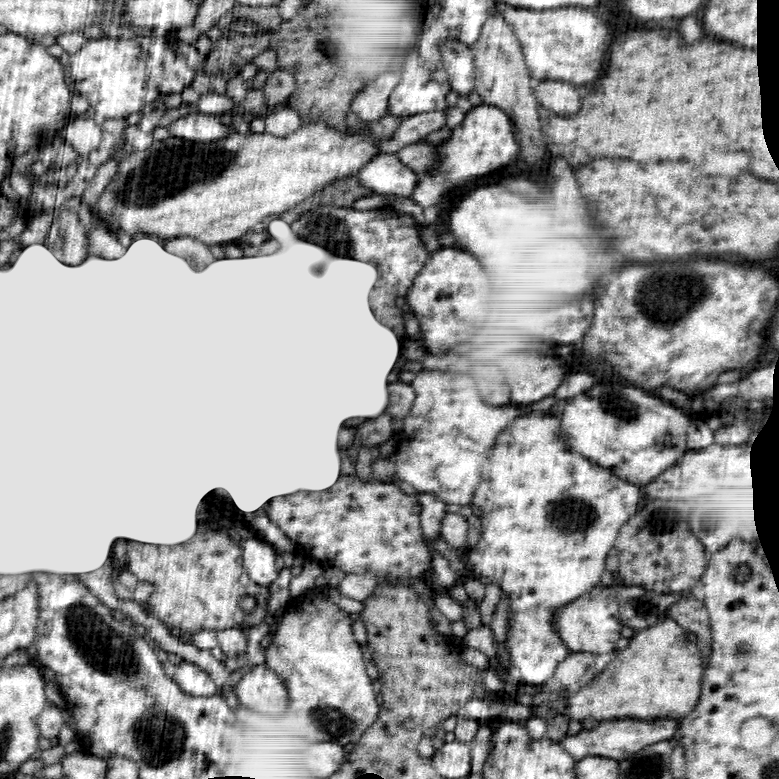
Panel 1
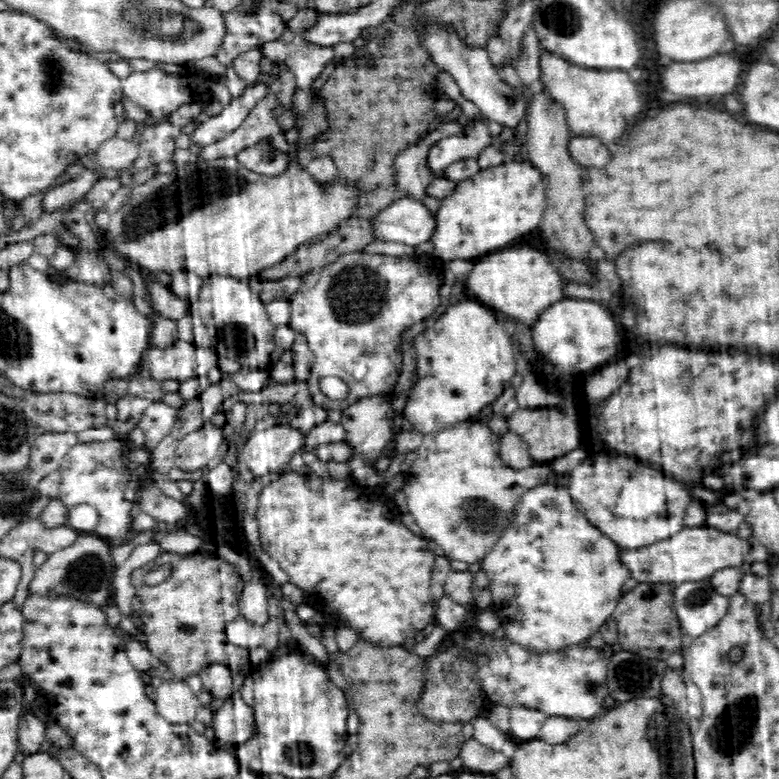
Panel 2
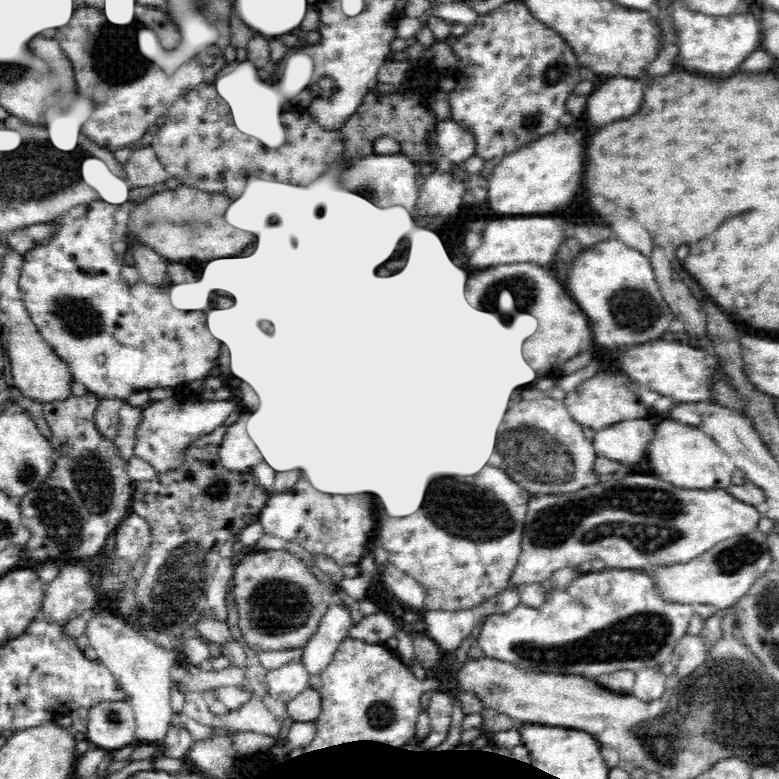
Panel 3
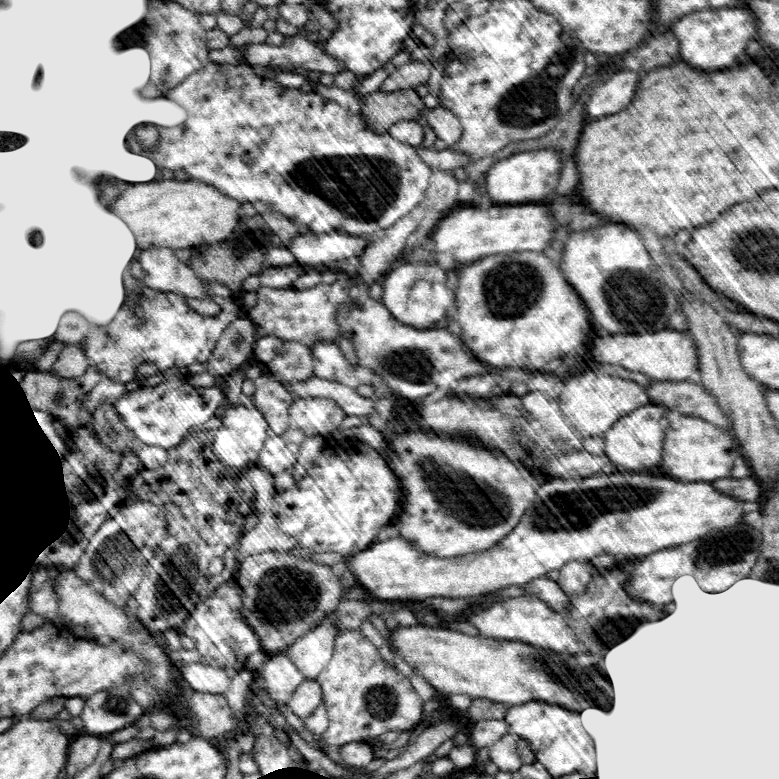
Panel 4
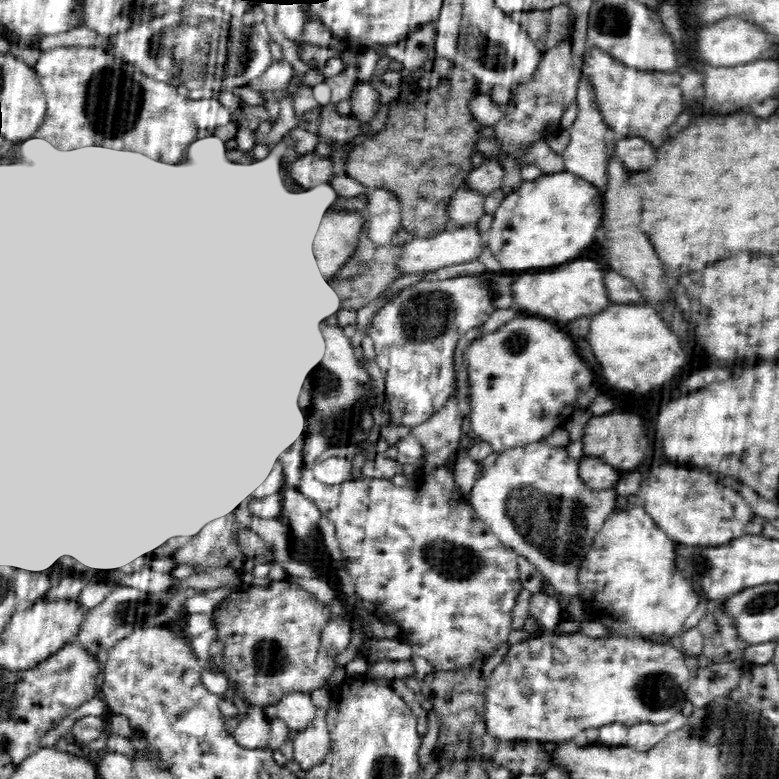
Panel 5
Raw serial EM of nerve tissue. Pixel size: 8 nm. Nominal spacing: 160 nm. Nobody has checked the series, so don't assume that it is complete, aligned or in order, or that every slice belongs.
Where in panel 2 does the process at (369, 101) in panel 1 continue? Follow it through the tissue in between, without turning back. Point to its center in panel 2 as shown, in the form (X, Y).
(412, 176)

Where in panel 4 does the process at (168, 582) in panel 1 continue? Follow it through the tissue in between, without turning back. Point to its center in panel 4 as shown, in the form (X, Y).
(284, 596)

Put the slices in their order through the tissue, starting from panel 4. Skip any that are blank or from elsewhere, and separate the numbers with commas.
4, 3, 5, 2, 1

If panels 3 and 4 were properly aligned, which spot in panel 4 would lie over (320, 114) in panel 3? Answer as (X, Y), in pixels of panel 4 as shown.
(329, 98)

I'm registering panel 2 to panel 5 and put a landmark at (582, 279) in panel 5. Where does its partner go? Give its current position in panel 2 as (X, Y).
(515, 272)

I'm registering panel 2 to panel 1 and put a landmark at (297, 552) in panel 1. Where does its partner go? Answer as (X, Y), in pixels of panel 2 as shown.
(294, 583)

